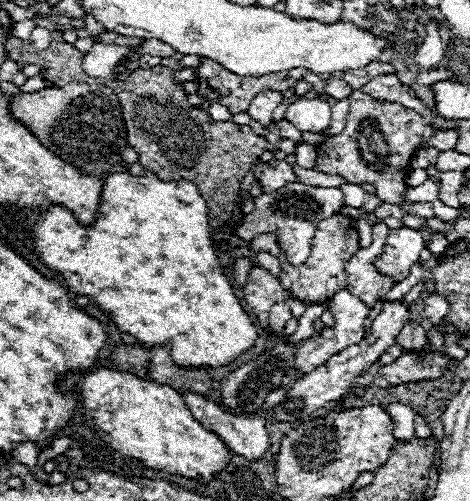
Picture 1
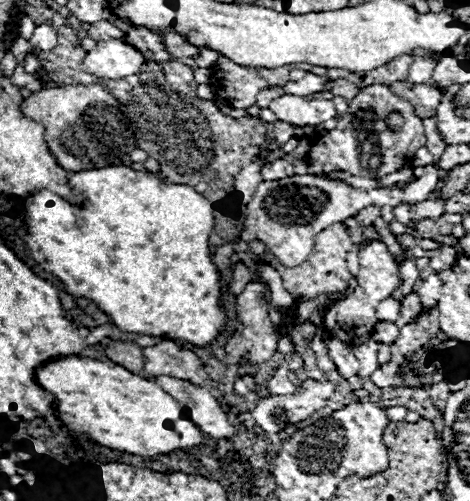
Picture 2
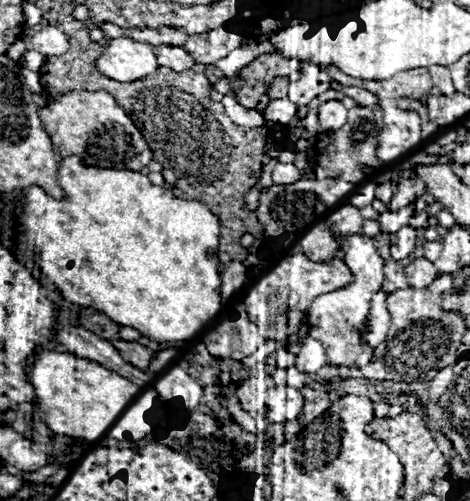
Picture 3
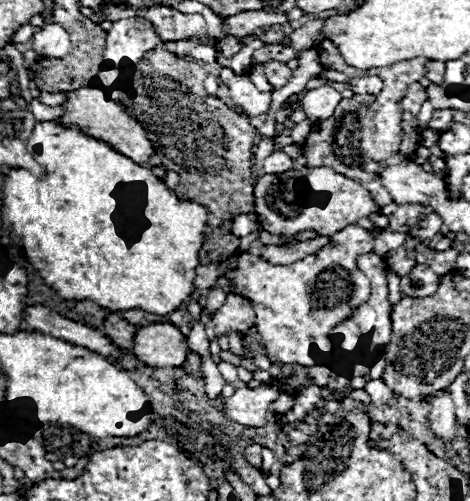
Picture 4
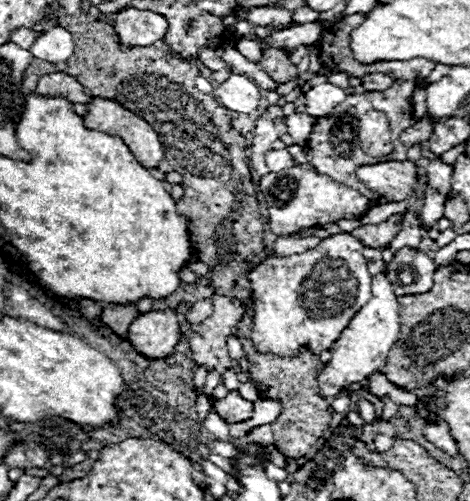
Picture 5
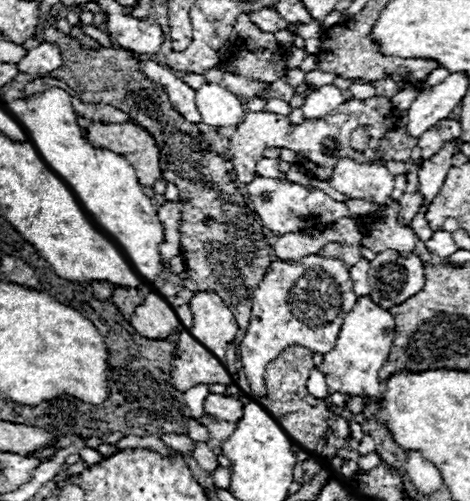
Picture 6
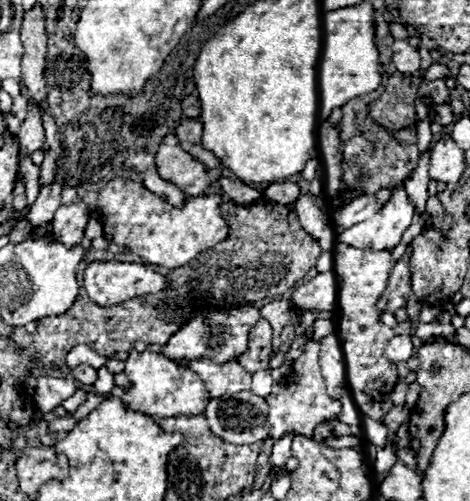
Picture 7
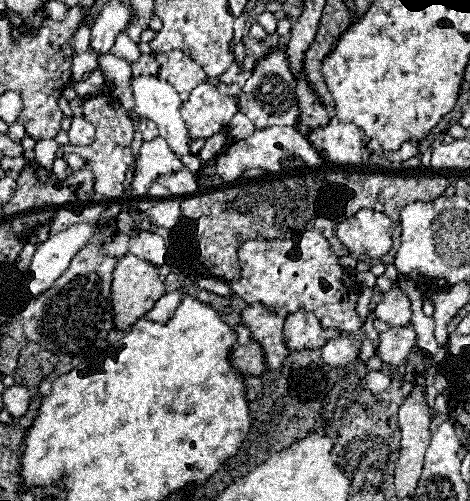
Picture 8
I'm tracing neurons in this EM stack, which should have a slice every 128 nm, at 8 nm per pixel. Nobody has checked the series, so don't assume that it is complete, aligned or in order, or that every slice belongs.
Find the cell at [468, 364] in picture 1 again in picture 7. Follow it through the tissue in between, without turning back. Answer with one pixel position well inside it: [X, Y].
[36, 466]

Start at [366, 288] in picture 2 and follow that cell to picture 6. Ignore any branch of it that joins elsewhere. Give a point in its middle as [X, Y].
[363, 346]

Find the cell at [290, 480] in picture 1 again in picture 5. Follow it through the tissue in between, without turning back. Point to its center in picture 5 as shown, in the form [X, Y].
[335, 475]

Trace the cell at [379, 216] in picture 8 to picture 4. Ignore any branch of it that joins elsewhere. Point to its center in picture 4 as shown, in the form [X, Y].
[295, 306]

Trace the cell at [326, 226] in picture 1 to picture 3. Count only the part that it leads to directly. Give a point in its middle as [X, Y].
[316, 242]

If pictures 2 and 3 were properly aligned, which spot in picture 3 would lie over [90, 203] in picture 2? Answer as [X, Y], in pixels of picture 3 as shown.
[99, 213]

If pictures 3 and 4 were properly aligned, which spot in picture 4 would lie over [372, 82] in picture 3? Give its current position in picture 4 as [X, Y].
[364, 73]

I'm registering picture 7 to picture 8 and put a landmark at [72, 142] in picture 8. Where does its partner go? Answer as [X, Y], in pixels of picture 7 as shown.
[409, 343]

